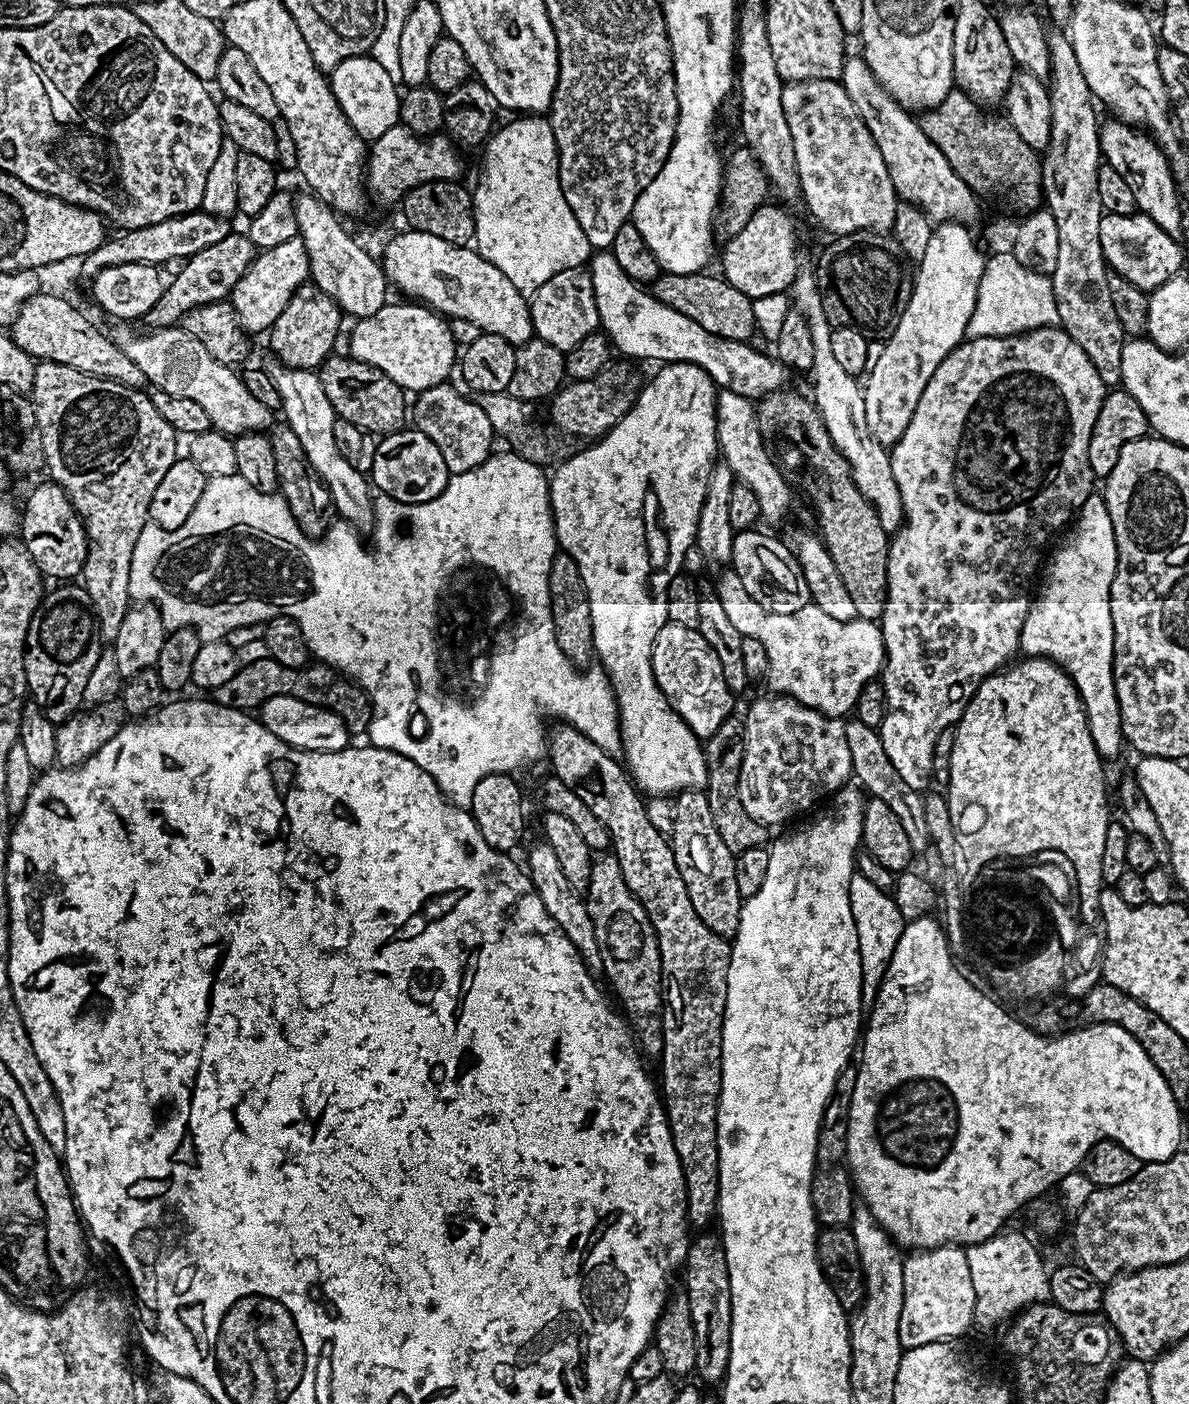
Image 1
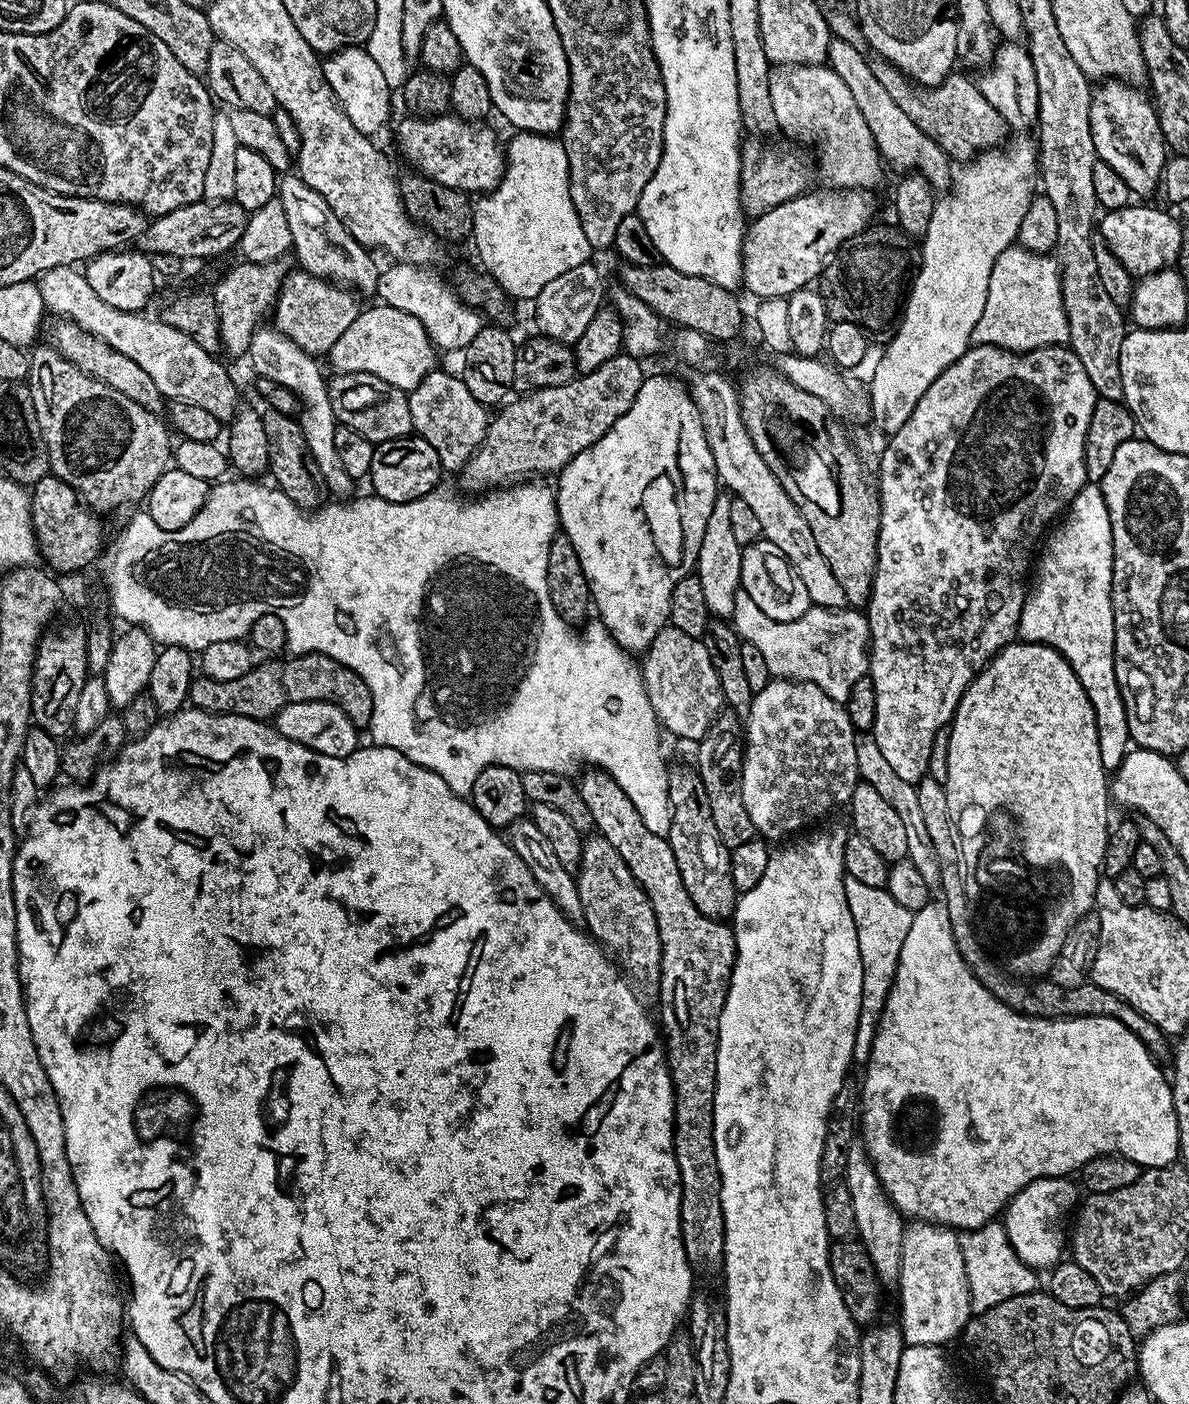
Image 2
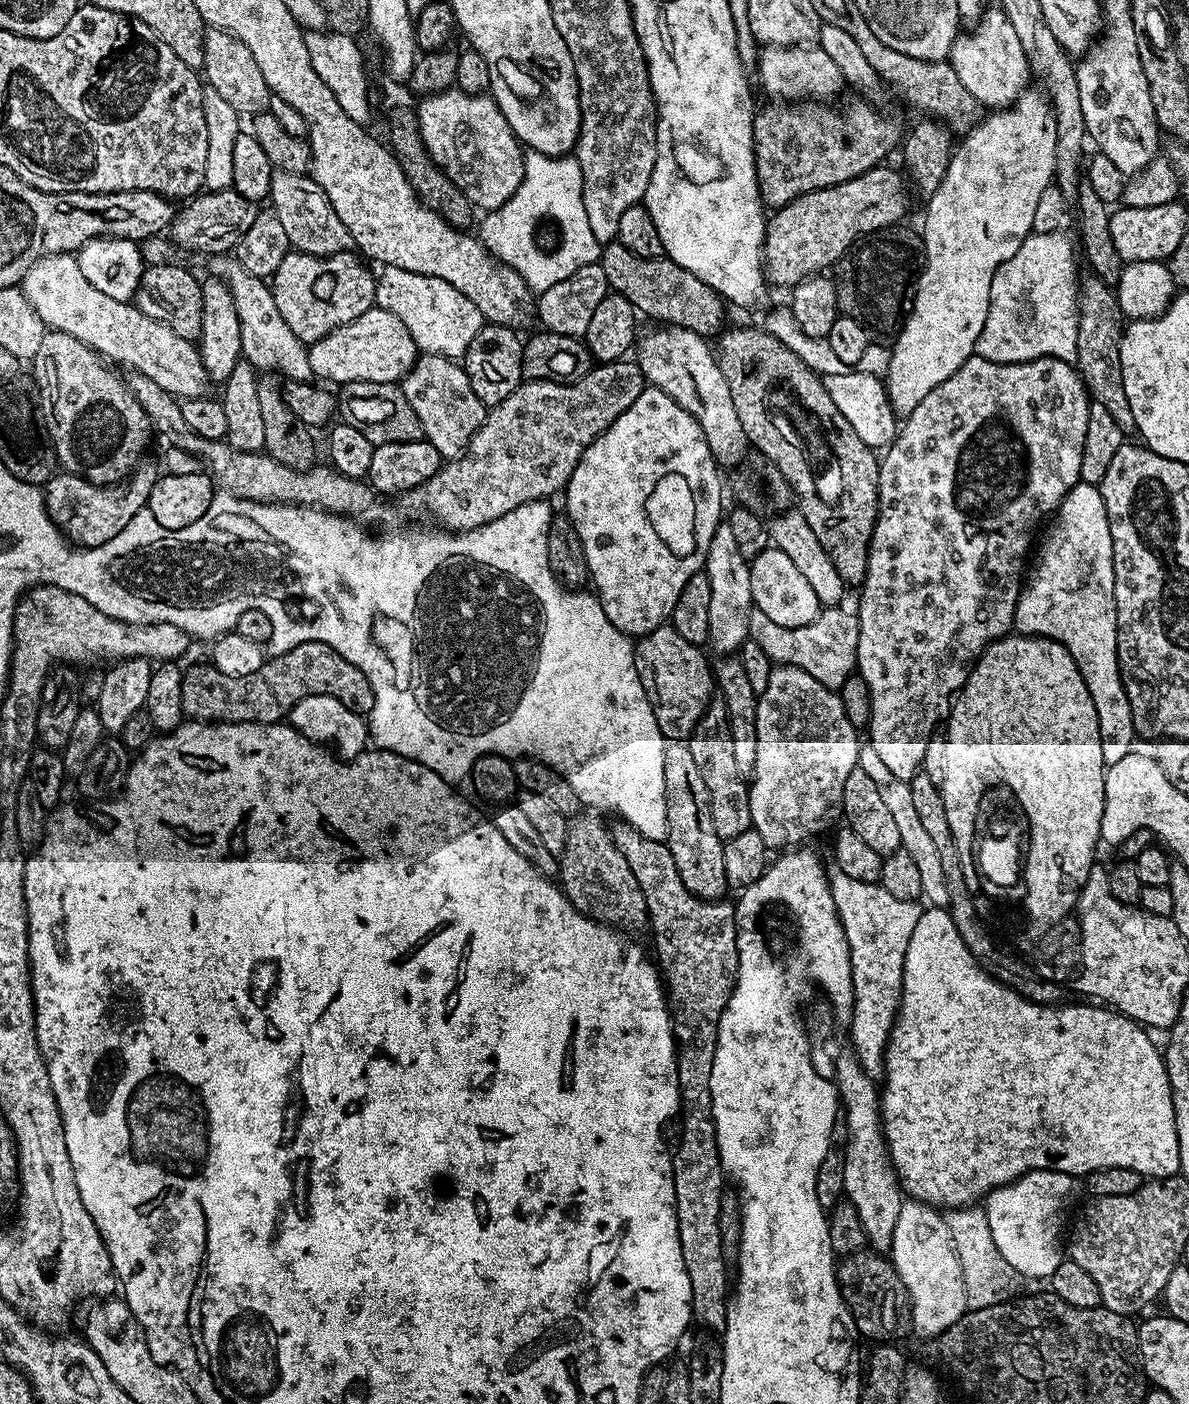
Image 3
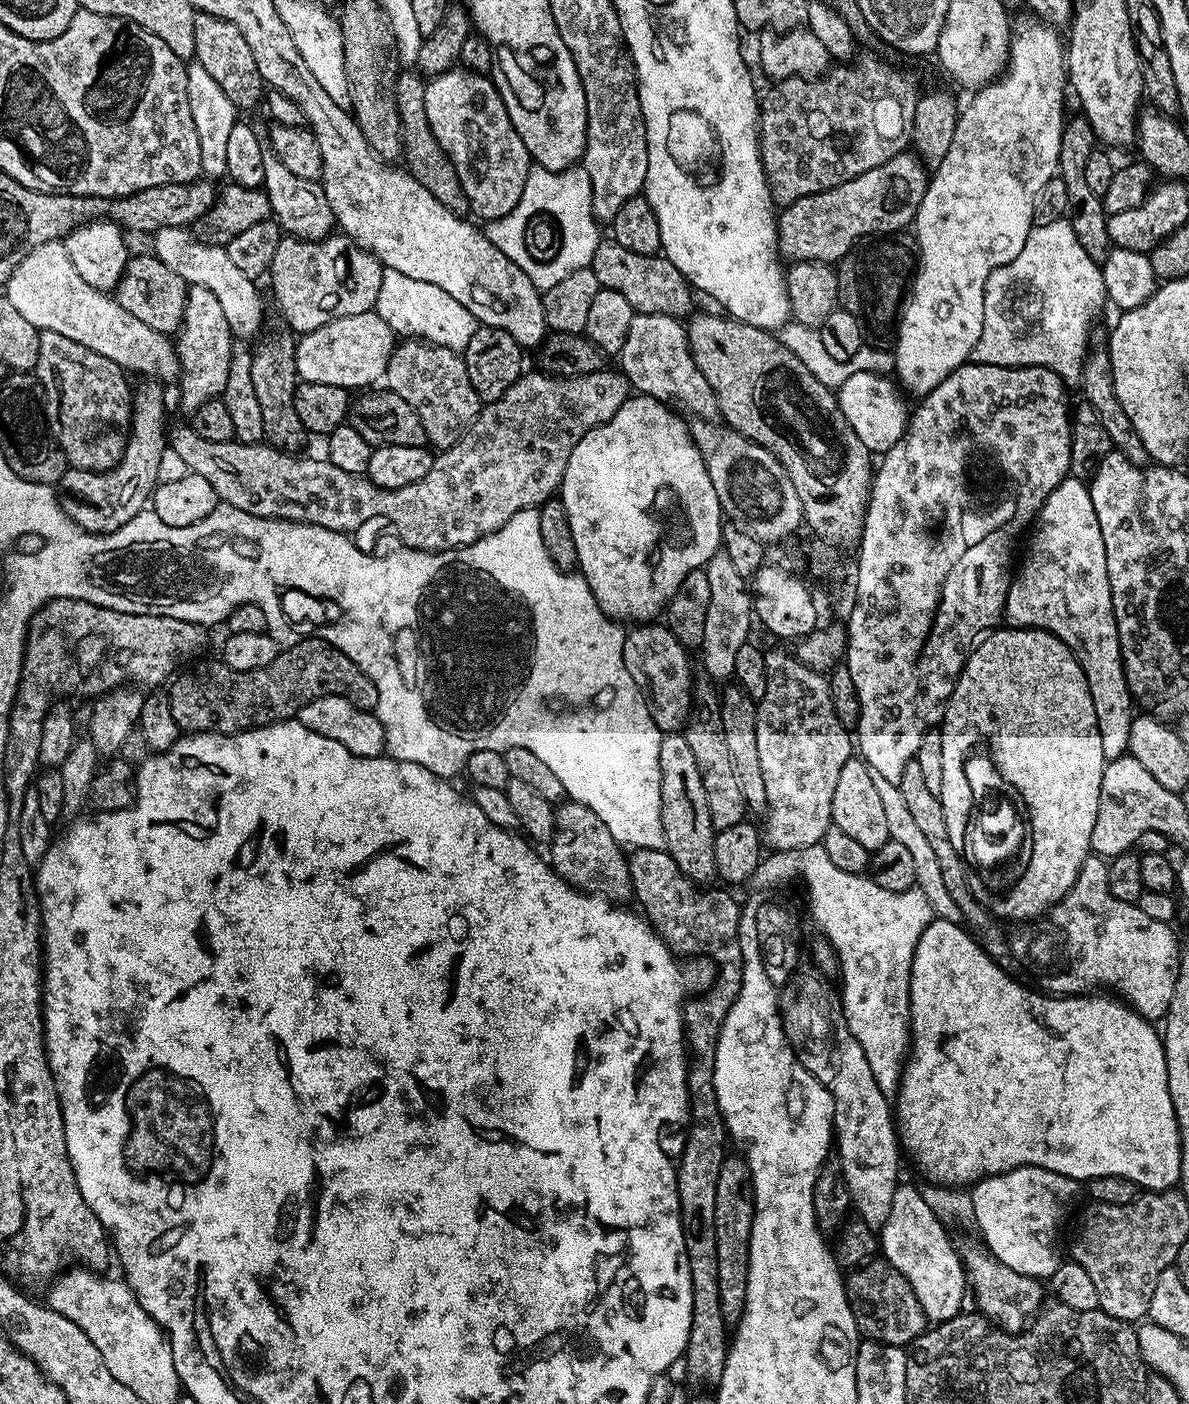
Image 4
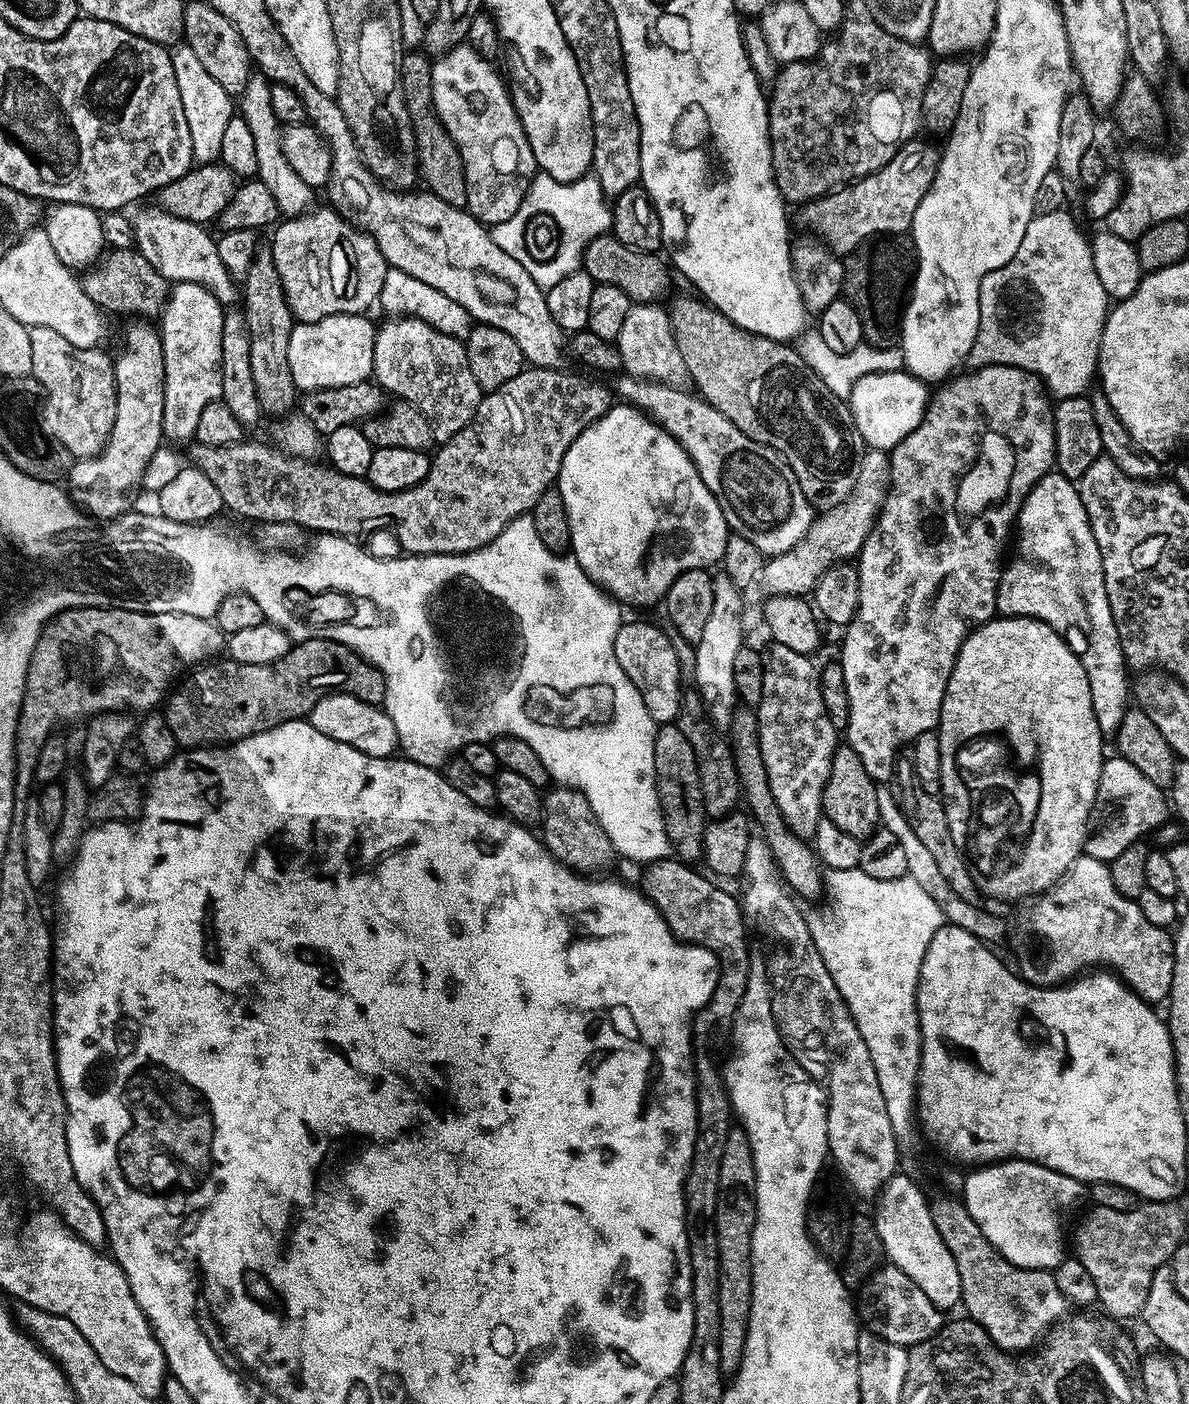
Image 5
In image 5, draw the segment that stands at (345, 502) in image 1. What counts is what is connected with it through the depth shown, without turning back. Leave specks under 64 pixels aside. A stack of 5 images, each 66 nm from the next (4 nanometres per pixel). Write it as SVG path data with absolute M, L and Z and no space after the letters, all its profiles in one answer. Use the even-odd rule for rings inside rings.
M153 206L149 212L140 212L134 216L135 247L148 259L169 282L181 284L201 284L210 290L225 306L232 306L238 300L238 284L222 266L222 257L214 236L205 225L195 224L186 218L172 216L169 212Z

